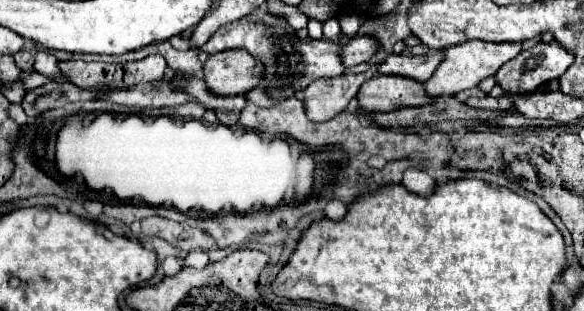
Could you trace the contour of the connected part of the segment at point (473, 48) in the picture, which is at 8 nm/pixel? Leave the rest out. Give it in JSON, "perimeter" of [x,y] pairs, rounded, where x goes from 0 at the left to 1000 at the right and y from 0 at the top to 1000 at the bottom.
{"perimeter":[[[803,132],[803,138],[786,138],[776,151],[762,151],[759,158],[759,196],[752,203],[752,215],[745,222],[741,248],[731,254],[728,293],[735,312],[755,312],[755,305],[783,305],[786,293],[796,286],[810,286],[817,280],[830,248],[848,241],[851,222],[868,203],[872,190],[878,190],[882,177],[889,177],[892,164],[892,138],[834,138],[834,132]]]}

